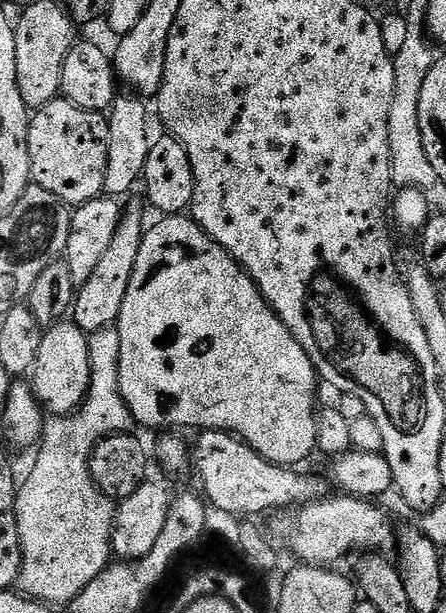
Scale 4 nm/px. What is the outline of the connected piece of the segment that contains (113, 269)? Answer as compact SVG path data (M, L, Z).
M127 204L112 235L112 243L108 243L108 251L104 251L104 256L93 269L88 283L77 286L74 295L72 320L85 334L111 328L117 322L120 307L124 307L124 295L128 295L128 283L132 283L132 271L136 271L136 255L140 255L143 232L141 211L136 206Z

